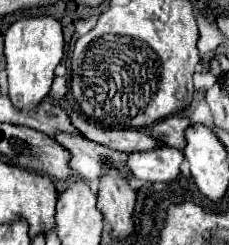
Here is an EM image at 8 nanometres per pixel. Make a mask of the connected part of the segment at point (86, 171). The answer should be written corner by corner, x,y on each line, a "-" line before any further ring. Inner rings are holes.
56,133
54,139
70,153
72,171
80,177
86,177
88,181
98,181
98,169
102,169
106,161
118,161
118,165
126,169
126,153
112,151
100,143
88,141
82,135
72,133

